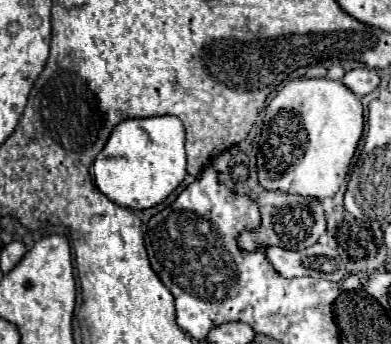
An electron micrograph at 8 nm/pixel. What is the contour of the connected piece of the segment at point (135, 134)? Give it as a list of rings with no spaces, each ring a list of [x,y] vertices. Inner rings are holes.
[[[177,116],[129,118],[115,126],[93,164],[97,188],[115,204],[143,210],[163,202],[185,178],[185,128]]]

